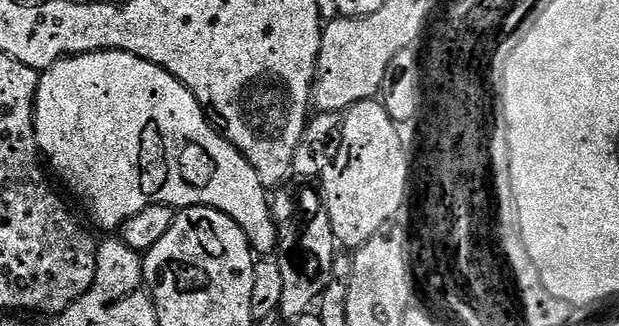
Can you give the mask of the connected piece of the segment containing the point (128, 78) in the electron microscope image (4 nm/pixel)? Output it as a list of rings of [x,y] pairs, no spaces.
[[[96,50],[92,54],[73,54],[71,58],[60,59],[50,69],[41,73],[34,107],[34,125],[36,145],[41,155],[46,159],[47,165],[49,167],[52,165],[60,173],[61,180],[84,201],[84,206],[92,213],[93,220],[102,229],[108,230],[104,232],[119,231],[125,220],[132,216],[138,216],[138,212],[142,212],[142,208],[154,204],[173,208],[209,206],[230,216],[230,220],[234,220],[234,224],[238,224],[238,228],[242,228],[242,232],[246,232],[248,242],[257,255],[271,255],[268,253],[275,248],[278,223],[272,216],[269,191],[262,184],[262,180],[258,180],[258,172],[254,172],[250,160],[246,160],[246,156],[242,156],[242,152],[238,152],[238,148],[234,148],[234,144],[230,144],[230,140],[226,140],[224,135],[212,125],[203,106],[200,105],[200,101],[192,95],[192,92],[187,90],[173,74],[154,65],[153,62],[147,62],[133,54],[127,54],[124,50]]]

